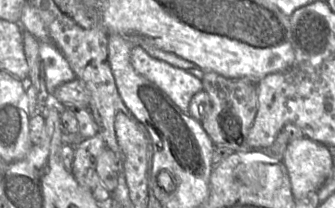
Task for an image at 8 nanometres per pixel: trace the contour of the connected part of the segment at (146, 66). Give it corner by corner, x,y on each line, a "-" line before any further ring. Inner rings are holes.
141,46
132,50
131,63
138,74
153,82
185,112
192,98
203,91
199,77
151,57

